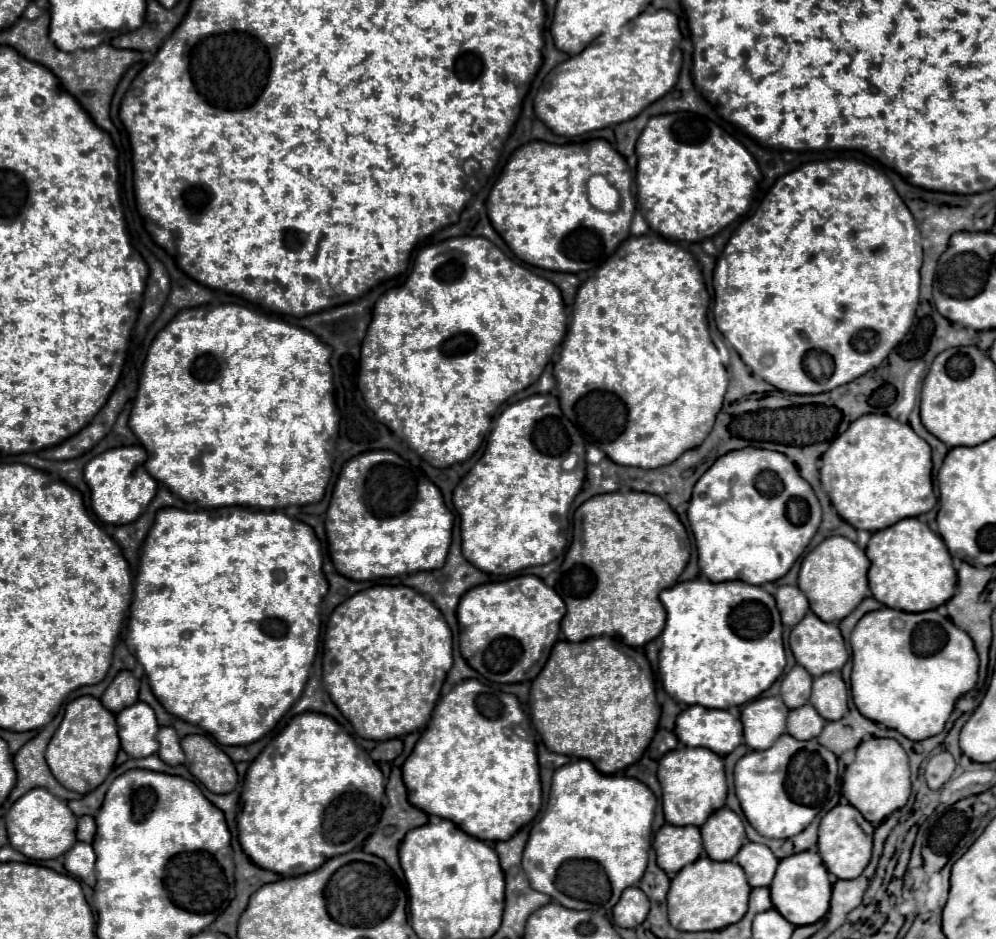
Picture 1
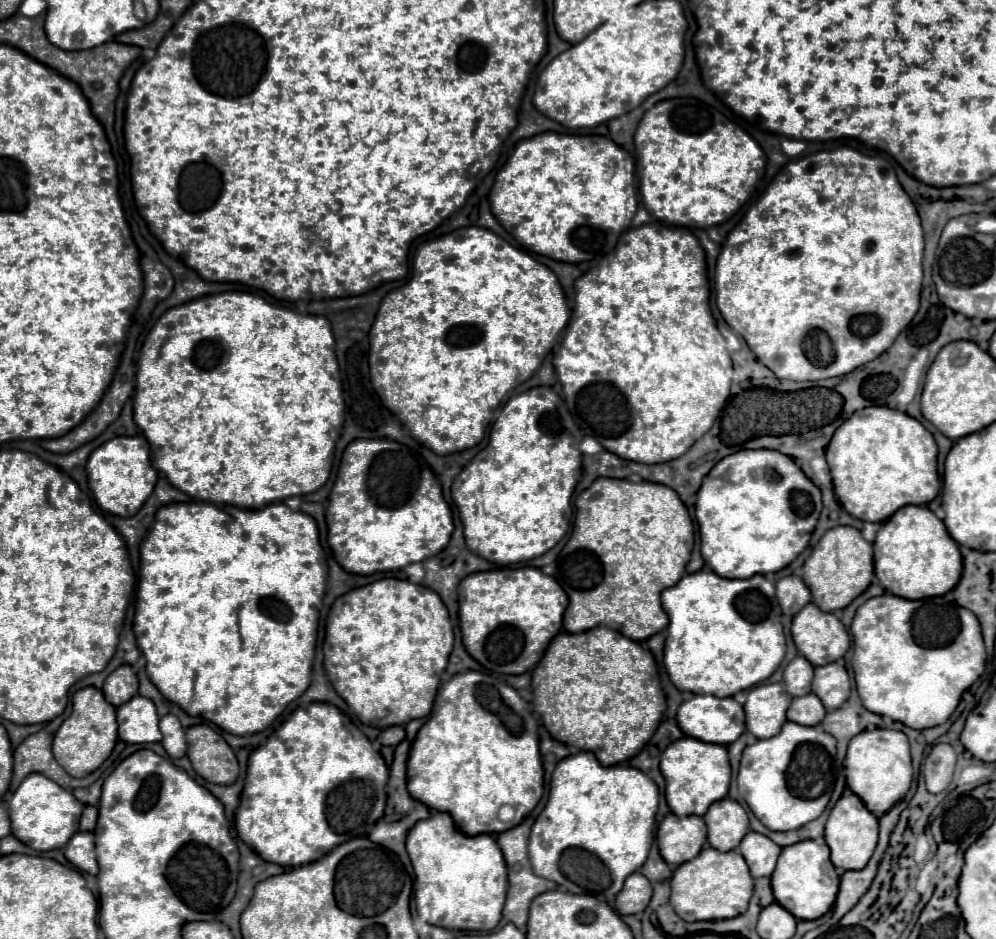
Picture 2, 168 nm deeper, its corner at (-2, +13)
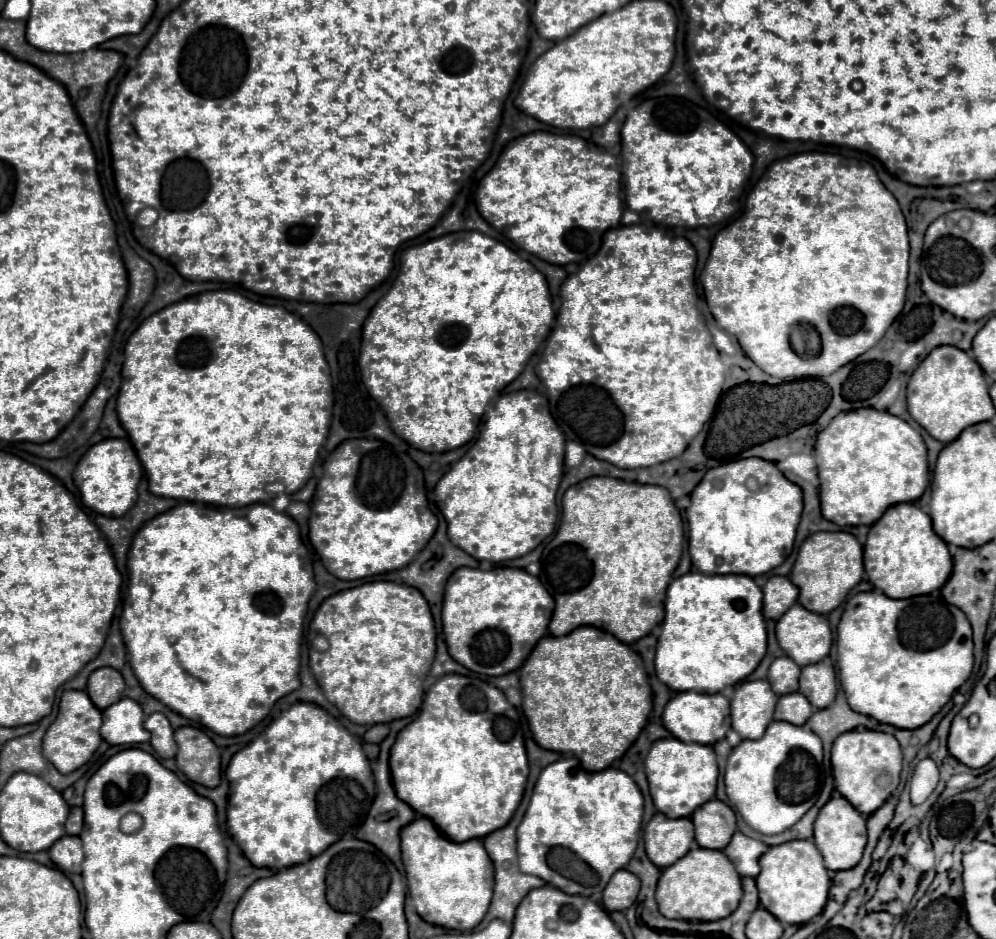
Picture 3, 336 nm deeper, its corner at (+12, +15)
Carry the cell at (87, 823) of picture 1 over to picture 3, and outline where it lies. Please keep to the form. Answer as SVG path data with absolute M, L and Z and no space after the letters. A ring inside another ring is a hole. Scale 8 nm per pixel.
M72 808L66 820L66 834L78 836L80 830L82 830L82 808Z

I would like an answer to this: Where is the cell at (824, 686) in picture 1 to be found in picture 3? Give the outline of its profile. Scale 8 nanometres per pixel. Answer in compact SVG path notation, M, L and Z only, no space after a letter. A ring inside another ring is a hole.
M816 662L802 668L800 692L814 708L826 708L836 698L836 674L830 664Z

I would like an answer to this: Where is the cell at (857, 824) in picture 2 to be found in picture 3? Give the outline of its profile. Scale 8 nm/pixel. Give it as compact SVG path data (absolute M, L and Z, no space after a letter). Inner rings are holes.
M834 796L820 810L814 822L814 842L820 848L828 870L850 870L860 862L860 856L866 846L866 818L856 812L856 808L852 808L846 798Z

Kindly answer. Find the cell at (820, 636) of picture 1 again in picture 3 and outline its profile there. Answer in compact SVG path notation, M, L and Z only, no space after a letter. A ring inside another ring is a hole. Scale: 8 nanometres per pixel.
M794 604L776 624L776 638L780 648L796 660L796 664L816 664L830 654L832 630L824 614L808 612Z

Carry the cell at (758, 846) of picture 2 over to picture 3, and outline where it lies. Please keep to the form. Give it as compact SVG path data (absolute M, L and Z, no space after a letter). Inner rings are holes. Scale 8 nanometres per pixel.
M736 832L730 840L730 844L724 848L724 854L732 860L740 876L756 878L760 874L760 856L768 850L766 844L744 836L742 832Z

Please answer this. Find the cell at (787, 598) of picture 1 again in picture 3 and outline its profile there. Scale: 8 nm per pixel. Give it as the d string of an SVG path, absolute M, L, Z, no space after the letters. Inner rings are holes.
M772 576L764 586L762 614L770 620L778 620L798 600L798 588L786 576Z

